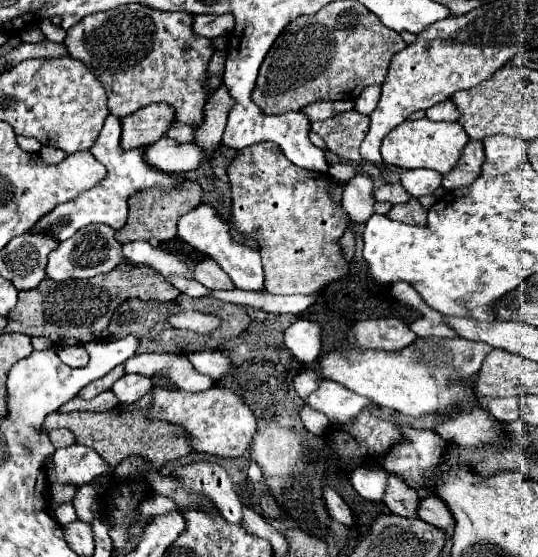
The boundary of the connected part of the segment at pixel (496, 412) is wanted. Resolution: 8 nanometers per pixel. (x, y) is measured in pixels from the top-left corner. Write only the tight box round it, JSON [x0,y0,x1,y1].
[486,397,518,421]

